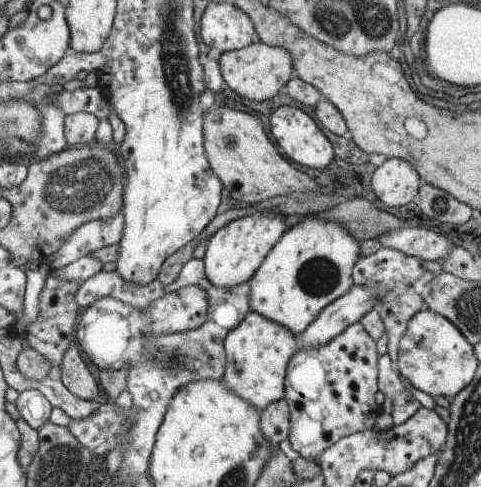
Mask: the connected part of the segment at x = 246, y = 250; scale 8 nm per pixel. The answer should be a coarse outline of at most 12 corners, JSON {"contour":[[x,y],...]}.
{"contour":[[255,213],[209,238],[206,279],[247,284],[286,233],[285,216]]}

